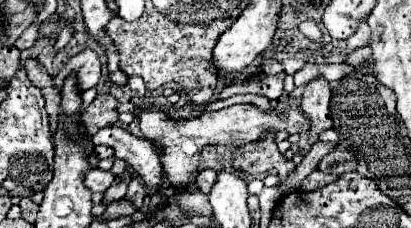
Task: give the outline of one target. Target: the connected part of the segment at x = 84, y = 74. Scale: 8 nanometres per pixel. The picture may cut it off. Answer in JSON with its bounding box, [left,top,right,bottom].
[55,48,101,90]

